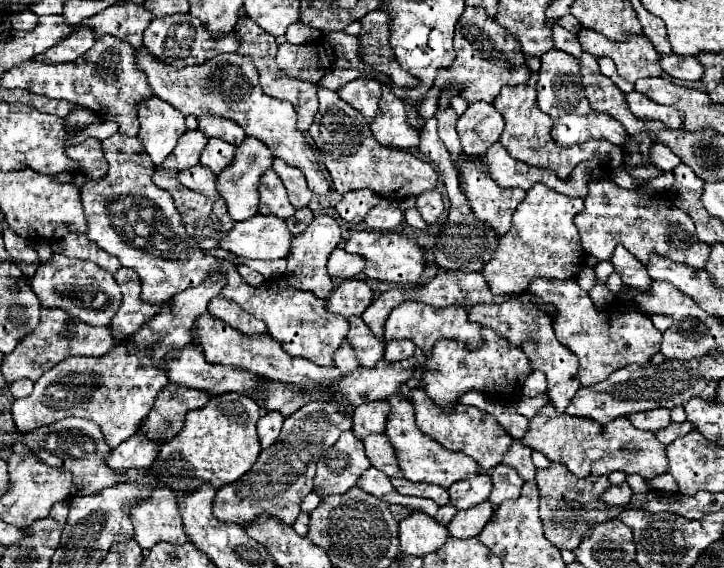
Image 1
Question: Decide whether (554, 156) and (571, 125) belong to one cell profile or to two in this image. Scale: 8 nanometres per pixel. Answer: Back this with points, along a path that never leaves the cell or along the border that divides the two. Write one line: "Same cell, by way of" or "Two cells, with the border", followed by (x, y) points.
Two cells, with the border (535, 89), (537, 91), (538, 107), (552, 118), (551, 136), (560, 147), (569, 147), (583, 142), (605, 139), (607, 142), (623, 148)

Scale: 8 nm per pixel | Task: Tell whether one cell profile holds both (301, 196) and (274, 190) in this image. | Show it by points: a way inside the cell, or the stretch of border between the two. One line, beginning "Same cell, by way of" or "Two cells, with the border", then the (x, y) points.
Two cells, with the border (272, 169), (282, 180), (290, 203), (296, 209)

